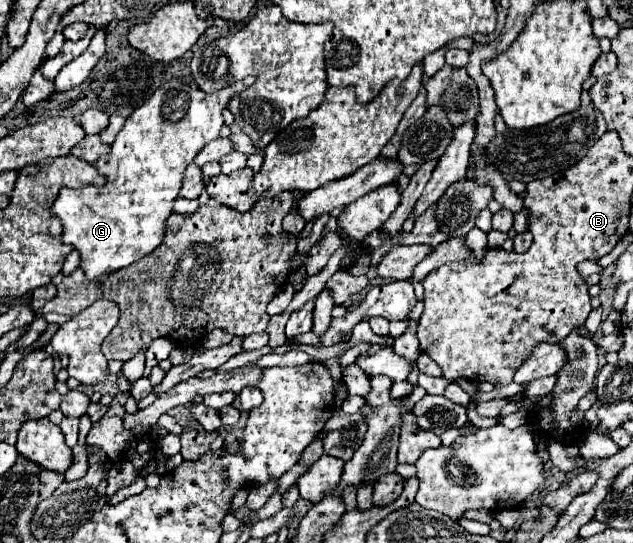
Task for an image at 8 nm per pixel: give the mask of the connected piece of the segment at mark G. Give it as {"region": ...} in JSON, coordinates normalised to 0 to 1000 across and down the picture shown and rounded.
{"region":[[[284,145],[262,149],[259,160],[250,160],[221,197],[209,204],[193,241],[183,249],[174,282],[161,285],[148,300],[148,308],[155,308],[155,319],[167,326],[167,337],[161,344],[133,341],[120,348],[111,344],[95,348],[95,359],[82,378],[82,392],[98,403],[101,414],[98,444],[117,451],[117,459],[126,462],[130,470],[126,495],[133,495],[139,514],[202,492],[221,481],[224,473],[231,473],[234,466],[240,466],[256,448],[259,411],[272,392],[275,366],[281,363],[288,341],[288,319],[306,297],[310,282],[325,263],[344,252],[348,234],[354,230],[352,201],[343,169],[329,175],[313,160],[297,157]]]}

